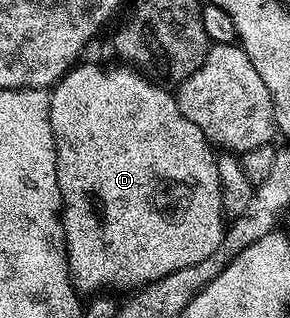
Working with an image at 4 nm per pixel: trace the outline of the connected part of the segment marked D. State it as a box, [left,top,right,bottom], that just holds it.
[49,64,227,296]

